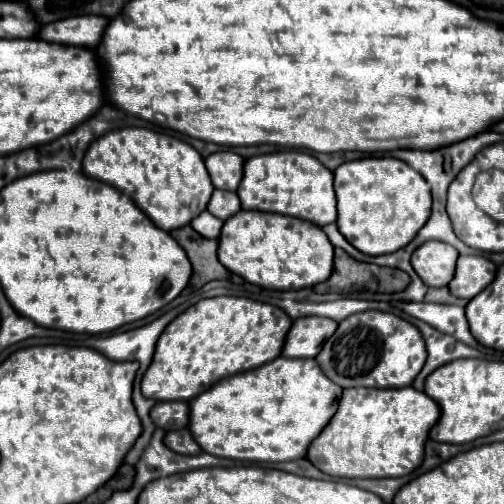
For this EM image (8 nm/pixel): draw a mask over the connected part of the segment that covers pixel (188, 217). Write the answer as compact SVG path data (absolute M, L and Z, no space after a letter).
M122 128L94 140L86 150L82 170L126 196L162 230L170 232L192 222L206 210L214 190L202 156L186 142L146 128Z

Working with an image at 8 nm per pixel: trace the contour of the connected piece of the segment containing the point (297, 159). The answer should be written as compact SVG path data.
M286 150L252 156L244 164L244 178L236 190L244 210L262 210L308 220L316 226L336 222L336 196L332 172L306 152Z

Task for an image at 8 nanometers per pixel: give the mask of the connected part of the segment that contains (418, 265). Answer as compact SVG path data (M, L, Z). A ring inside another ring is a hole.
M430 240L414 250L412 266L428 286L448 286L454 276L458 252L454 246Z

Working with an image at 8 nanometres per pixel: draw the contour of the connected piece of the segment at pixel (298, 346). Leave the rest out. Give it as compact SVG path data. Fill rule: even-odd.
M308 316L292 322L292 328L286 336L282 356L286 358L314 358L320 352L320 346L336 332L338 324L330 318Z

